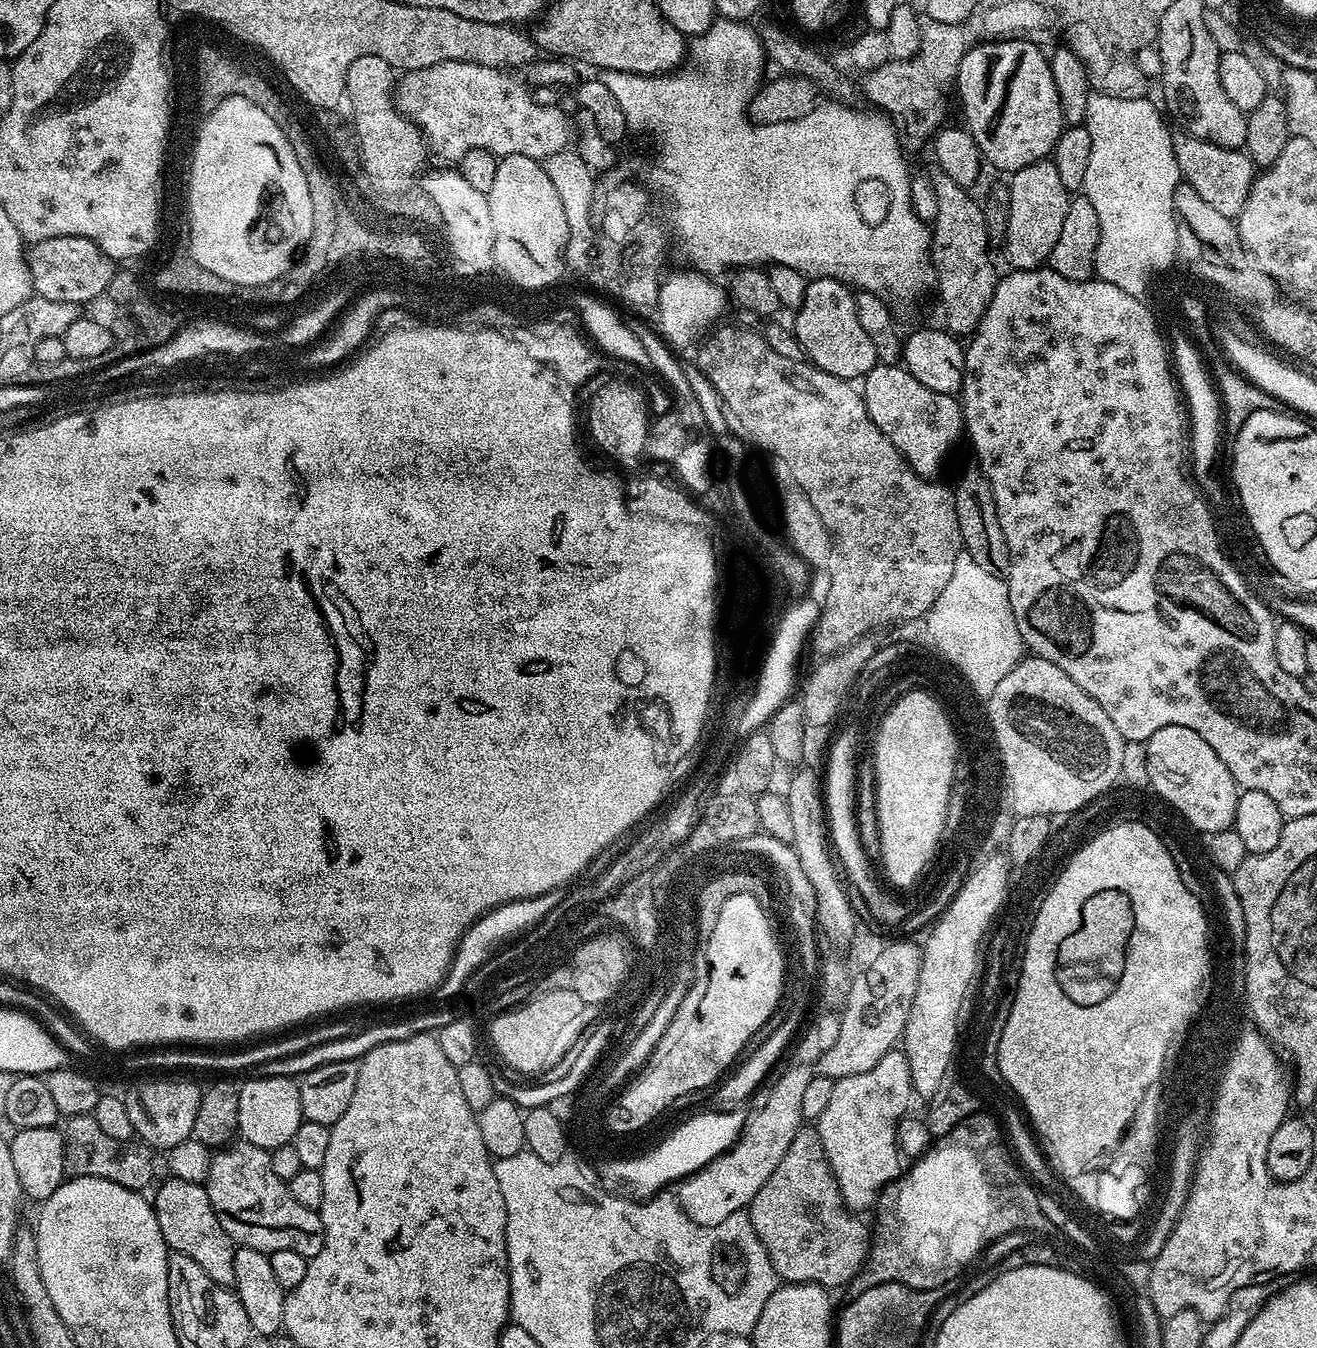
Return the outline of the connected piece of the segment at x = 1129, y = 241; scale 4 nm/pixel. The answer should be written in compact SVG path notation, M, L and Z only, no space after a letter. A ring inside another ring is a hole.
M1091 91L1084 119L1091 146L1082 192L1093 205L1099 222L1095 275L1125 290L1126 294L1140 292L1152 272L1158 270L1164 274L1178 258L1174 196L1182 177L1174 156L1173 133L1164 124L1161 109L1148 99L1146 96L1136 100L1116 99L1112 95Z

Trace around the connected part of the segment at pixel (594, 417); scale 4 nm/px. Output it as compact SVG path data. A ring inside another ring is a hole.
M612 380L604 383L596 392L593 391L586 408L588 412L588 430L599 448L608 454L616 463L624 468L634 468L643 461L640 448L645 441L644 421L650 418L647 395L638 388L622 380Z

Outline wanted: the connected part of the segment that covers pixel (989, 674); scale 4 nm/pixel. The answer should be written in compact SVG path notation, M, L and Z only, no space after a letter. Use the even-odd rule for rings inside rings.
M961 551L958 562L954 562L954 574L950 574L950 582L946 582L946 590L939 595L936 608L940 612L937 644L941 650L948 652L948 656L968 672L968 680L972 680L980 692L988 692L988 688L998 686L998 682L1002 682L1000 674L1006 660L1002 656L1008 656L1018 648L1026 648L1026 642L1016 640L1024 636L1010 610L1007 583L1001 577L988 573L983 566L978 566L968 552Z

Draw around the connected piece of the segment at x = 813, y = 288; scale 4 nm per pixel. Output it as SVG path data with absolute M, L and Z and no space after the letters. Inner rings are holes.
M811 279L806 298L802 298L802 306L795 309L794 316L794 335L802 346L805 357L826 374L834 374L837 381L859 381L877 365L873 343L858 322L855 293L849 285L836 279Z

